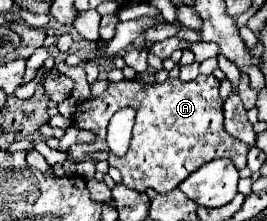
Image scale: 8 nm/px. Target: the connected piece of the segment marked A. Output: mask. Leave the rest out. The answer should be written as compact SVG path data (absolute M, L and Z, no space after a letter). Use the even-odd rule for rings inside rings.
M198 75L190 83L180 79L166 79L164 83L144 83L138 79L110 83L102 97L90 97L76 107L74 127L94 133L96 139L90 145L74 143L68 151L76 161L84 159L84 155L90 157L96 151L106 151L110 155L108 163L122 173L122 183L140 193L146 193L148 189L168 193L198 167L218 157L226 157L236 169L244 169L246 151L250 147L224 131L224 99L218 89L220 81L214 75ZM124 107L132 107L136 111L136 123L128 153L124 157L116 157L106 145L106 127L112 115Z

